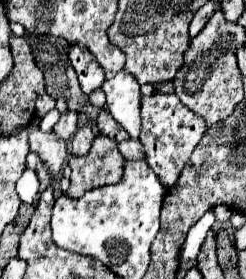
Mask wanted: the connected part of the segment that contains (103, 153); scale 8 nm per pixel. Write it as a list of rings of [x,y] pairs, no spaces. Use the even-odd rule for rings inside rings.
[[[96,136],[92,148],[84,156],[70,156],[68,164],[72,168],[70,174],[70,188],[66,196],[80,198],[84,192],[114,184],[122,178],[122,154],[118,146],[108,136]]]

